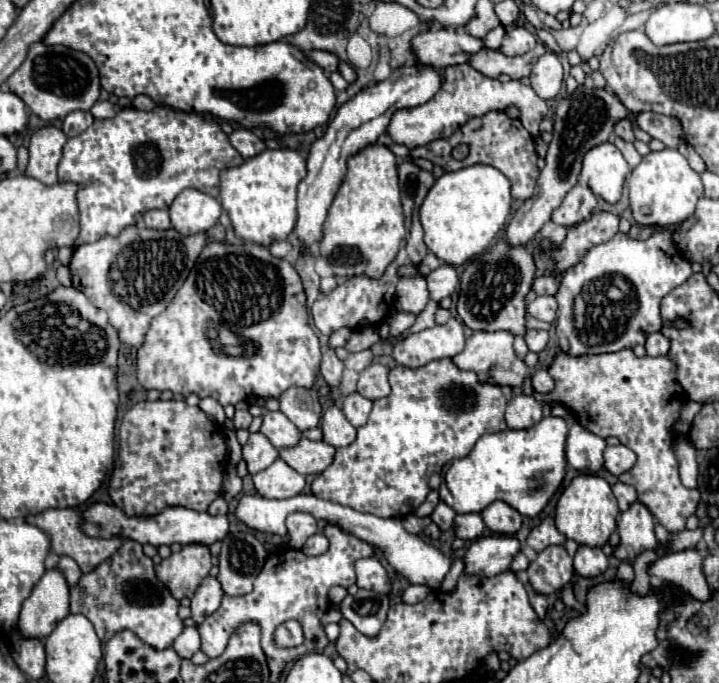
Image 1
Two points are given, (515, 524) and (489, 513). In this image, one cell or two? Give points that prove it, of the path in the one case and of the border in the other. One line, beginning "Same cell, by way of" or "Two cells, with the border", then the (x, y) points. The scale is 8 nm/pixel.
Same cell, by way of (509, 527), (494, 523)

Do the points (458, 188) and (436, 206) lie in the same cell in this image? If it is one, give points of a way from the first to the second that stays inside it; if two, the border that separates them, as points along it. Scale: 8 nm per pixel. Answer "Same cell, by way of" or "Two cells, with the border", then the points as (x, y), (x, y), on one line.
Same cell, by way of (449, 202)

